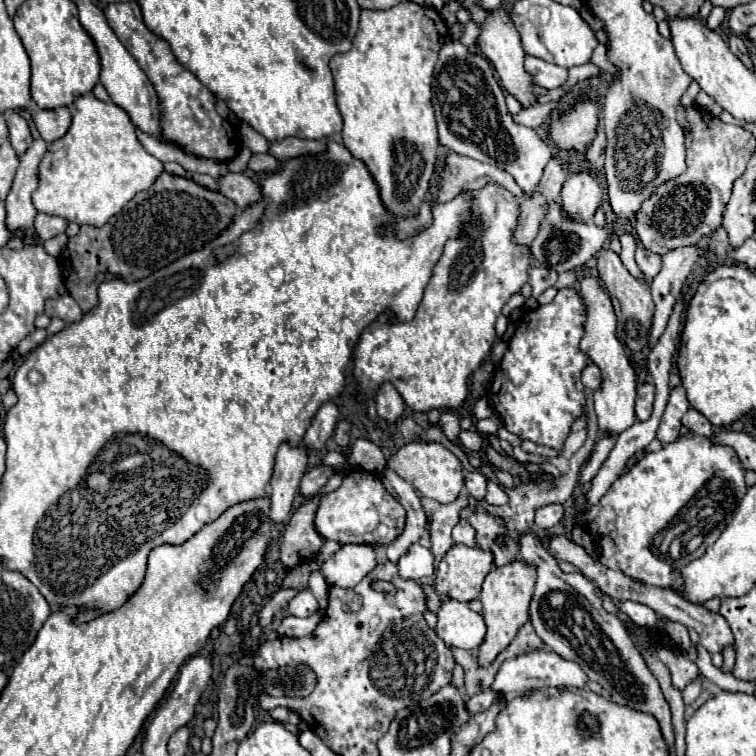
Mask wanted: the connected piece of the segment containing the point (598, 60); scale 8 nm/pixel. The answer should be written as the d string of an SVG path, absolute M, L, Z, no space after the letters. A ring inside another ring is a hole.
M595 31L595 33L597 33L597 39L599 39L599 47L593 51L591 61L593 61L595 65L599 65L605 73L617 77L617 67L607 59L607 51L605 51L605 33L603 33L603 31Z

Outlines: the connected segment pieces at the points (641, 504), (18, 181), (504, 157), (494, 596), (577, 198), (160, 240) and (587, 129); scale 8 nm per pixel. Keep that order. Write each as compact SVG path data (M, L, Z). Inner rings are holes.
M695 433L679 437L675 443L663 445L663 449L657 453L647 453L629 473L625 473L611 485L611 489L595 507L589 509L587 529L591 535L597 535L601 549L599 561L605 567L617 569L635 581L667 587L681 593L679 575L673 571L687 565L691 559L701 557L705 553L705 547L721 535L747 491L743 475L745 471L733 449L713 445L709 437L697 437ZM697 491L707 493L705 497L717 499L717 503L723 501L723 509L719 505L719 515L723 515L723 521L717 525L717 529L707 533L705 543L695 553L687 555L687 559L683 557L679 561L665 561L655 557L651 553L653 537L669 525L669 521L691 501Z
M39 139L33 141L33 145L19 157L21 165L17 169L13 187L7 195L7 227L17 231L21 235L23 231L29 231L33 227L33 219L37 215L37 209L31 203L31 195L39 185L37 173L41 157L47 151L47 143Z
M447 41L439 51L435 65L433 107L439 141L445 149L507 171L521 187L523 197L533 197L543 169L553 157L553 149L537 135L537 131L513 123L511 113L505 107L505 93L485 57L469 55L467 47L459 41Z
M511 561L509 565L501 565L495 567L483 583L483 591L481 591L481 603L483 603L483 619L487 625L487 635L483 645L479 647L479 663L481 665L489 665L501 651L505 651L509 647L509 643L513 641L513 637L517 635L517 631L521 629L521 625L525 625L529 621L529 601L533 595L533 587L535 587L535 579L537 579L537 567L529 565L525 561Z
M593 171L571 173L561 191L565 213L581 221L593 219L597 207L601 205L601 197L603 197L603 185Z
M161 173L151 189L137 193L123 211L111 217L103 227L81 225L79 237L69 239L59 255L65 287L83 313L89 313L97 307L97 287L103 283L99 279L111 275L127 283L141 281L183 255L203 249L229 229L235 213L237 205L221 193L209 191L187 177Z
M581 99L571 113L551 125L551 139L563 151L583 151L591 145L599 123L599 107L593 101Z

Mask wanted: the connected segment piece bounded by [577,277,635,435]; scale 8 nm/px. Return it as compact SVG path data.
M595 277L581 279L577 293L585 305L585 323L583 323L585 337L581 339L581 351L601 369L601 377L603 377L601 387L595 391L595 413L599 417L599 429L607 435L619 435L635 423L635 411L633 411L635 369L631 367L631 363L627 359L625 347L619 343L619 339L615 335L617 315L613 311L609 293L599 285L599 281Z

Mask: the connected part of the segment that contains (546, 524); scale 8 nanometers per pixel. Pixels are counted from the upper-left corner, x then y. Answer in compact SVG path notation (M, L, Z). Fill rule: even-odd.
M549 503L535 511L535 527L537 529L551 529L563 519L565 507L561 503Z

